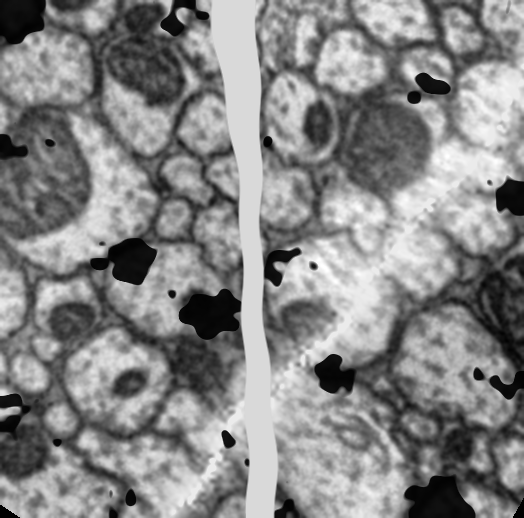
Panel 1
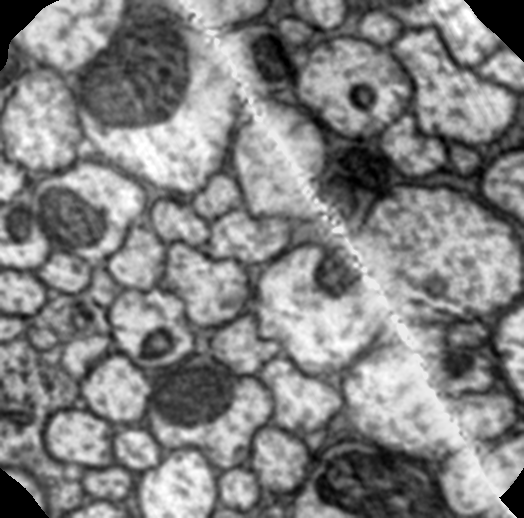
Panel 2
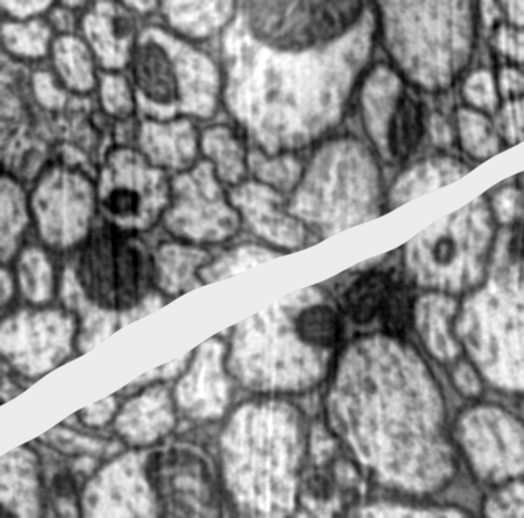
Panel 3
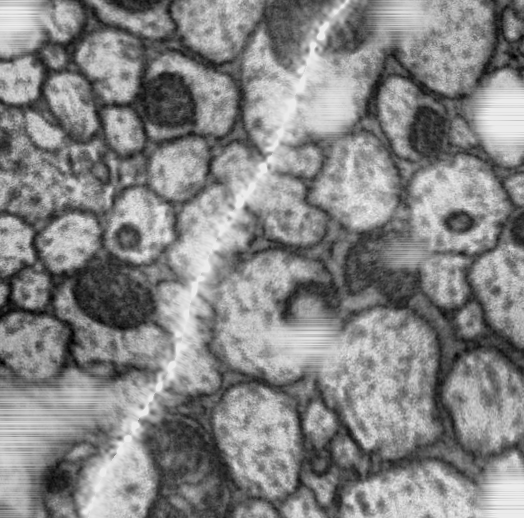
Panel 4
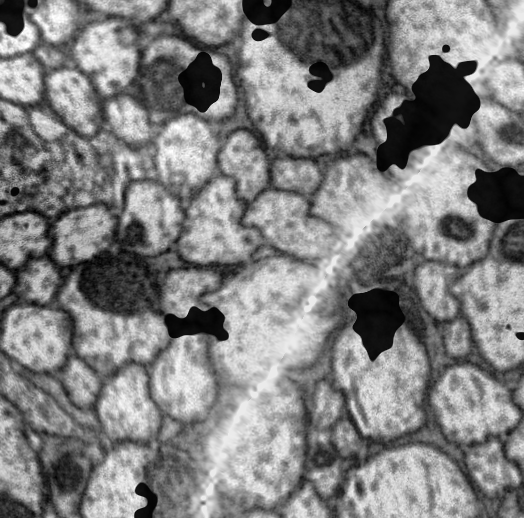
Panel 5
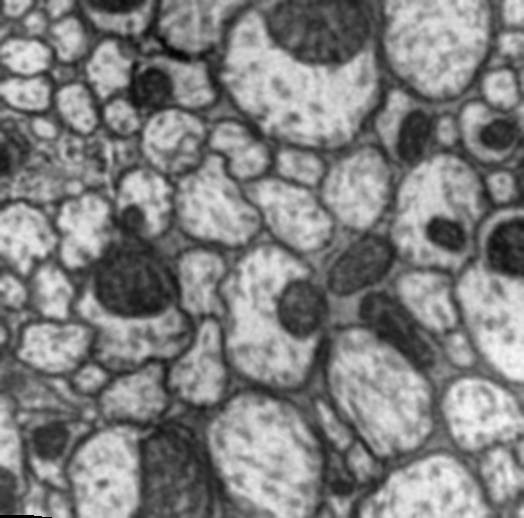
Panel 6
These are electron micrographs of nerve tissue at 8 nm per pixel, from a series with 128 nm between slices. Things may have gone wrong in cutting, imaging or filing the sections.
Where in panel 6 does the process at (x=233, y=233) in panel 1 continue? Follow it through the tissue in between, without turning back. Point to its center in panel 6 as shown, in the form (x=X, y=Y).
(x=291, y=212)

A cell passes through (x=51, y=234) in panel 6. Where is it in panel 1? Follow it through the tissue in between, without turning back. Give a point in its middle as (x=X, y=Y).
(x=388, y=10)

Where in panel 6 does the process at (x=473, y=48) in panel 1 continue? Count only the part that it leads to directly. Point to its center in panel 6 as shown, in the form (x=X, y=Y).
(x=10, y=292)

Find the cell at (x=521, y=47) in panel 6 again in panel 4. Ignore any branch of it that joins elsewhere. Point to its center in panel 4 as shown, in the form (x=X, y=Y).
(x=513, y=29)

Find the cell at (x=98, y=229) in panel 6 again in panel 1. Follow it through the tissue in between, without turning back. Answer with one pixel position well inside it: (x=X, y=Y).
(x=347, y=63)

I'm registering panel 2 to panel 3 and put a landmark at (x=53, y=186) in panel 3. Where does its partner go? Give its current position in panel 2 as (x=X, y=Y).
(x=98, y=383)

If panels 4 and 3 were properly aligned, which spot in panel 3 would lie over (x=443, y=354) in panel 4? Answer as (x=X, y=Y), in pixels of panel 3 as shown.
(x=443, y=403)

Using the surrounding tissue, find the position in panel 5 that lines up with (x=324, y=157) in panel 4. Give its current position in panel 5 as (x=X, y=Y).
(x=318, y=175)

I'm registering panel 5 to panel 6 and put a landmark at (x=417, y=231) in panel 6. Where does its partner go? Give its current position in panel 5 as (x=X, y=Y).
(x=430, y=226)

